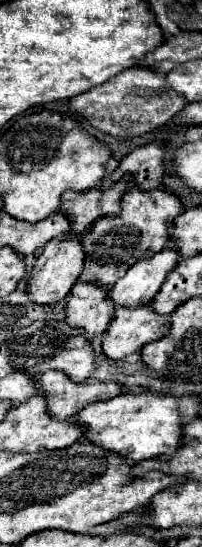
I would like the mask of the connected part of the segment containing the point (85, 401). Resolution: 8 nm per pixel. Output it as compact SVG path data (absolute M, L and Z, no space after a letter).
M46 371L34 379L44 389L44 395L48 397L50 415L56 419L68 419L90 403L106 401L110 397L126 393L126 387L120 383L114 381L74 383L68 375L62 375L62 371Z

